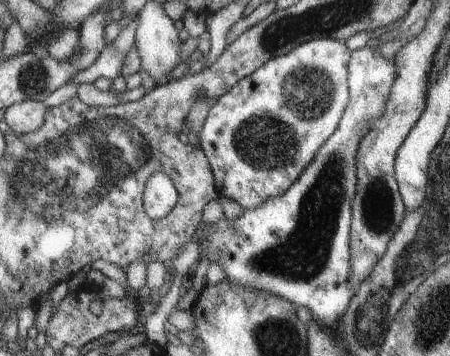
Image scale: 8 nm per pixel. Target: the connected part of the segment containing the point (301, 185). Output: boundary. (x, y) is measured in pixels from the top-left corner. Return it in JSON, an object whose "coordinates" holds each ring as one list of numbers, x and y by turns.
{"coordinates":[[366,45,351,51,348,65,348,86,350,103,340,119,338,129,330,139,318,149,316,157,300,178,284,195,266,199,260,207,245,210,238,219,228,221,222,217,214,225,206,225,206,233,199,232,198,242,207,241,207,258,218,261,224,269,225,280,248,289,264,291,268,295,282,297,294,306,304,306,310,310,310,321,316,321,328,333,341,335,341,321,354,296,354,289,347,282,350,271,350,231,352,203,356,194,356,149,376,119,382,115,386,97,396,79,393,61,384,59,378,48]]}

